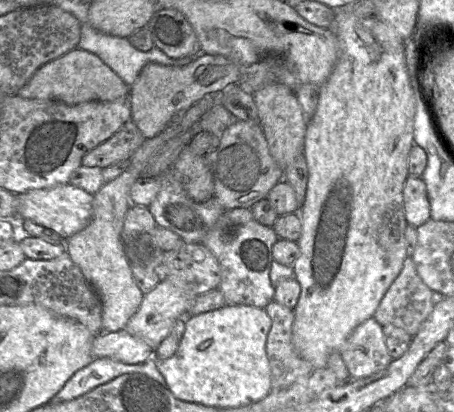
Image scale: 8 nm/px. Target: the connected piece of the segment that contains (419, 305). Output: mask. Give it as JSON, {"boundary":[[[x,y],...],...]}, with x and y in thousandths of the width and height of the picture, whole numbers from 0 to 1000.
{"boundary":[[[896,621],[890,631],[883,660],[844,718],[822,769],[839,791],[863,786],[890,799],[912,818],[927,786],[954,752],[956,740],[949,731],[952,709],[954,706],[930,682],[919,663],[907,626]]]}

